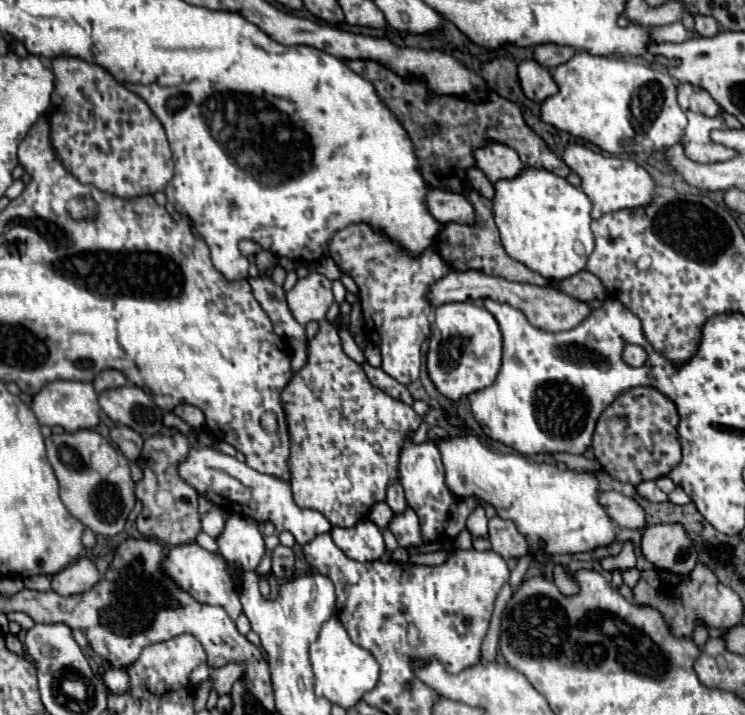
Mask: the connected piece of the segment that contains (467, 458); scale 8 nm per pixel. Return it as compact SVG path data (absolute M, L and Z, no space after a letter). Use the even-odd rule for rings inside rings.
M460 434L450 438L440 438L438 450L444 462L446 472L446 486L456 498L474 496L480 502L492 504L496 514L504 520L516 522L516 528L530 536L530 544L538 544L544 540L546 552L550 554L572 554L572 552L586 552L596 546L606 546L616 536L614 522L606 516L604 508L598 504L598 480L592 474L576 474L572 470L558 470L554 464L546 462L528 462L522 454L500 454L486 448L476 436Z

